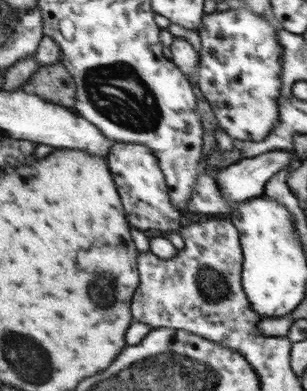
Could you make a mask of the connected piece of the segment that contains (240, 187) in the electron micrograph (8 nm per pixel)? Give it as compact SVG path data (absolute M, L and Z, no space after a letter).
M273 150L257 157L243 158L219 170L215 177L223 195L238 204L262 195L269 179L289 167L291 156L287 150Z

